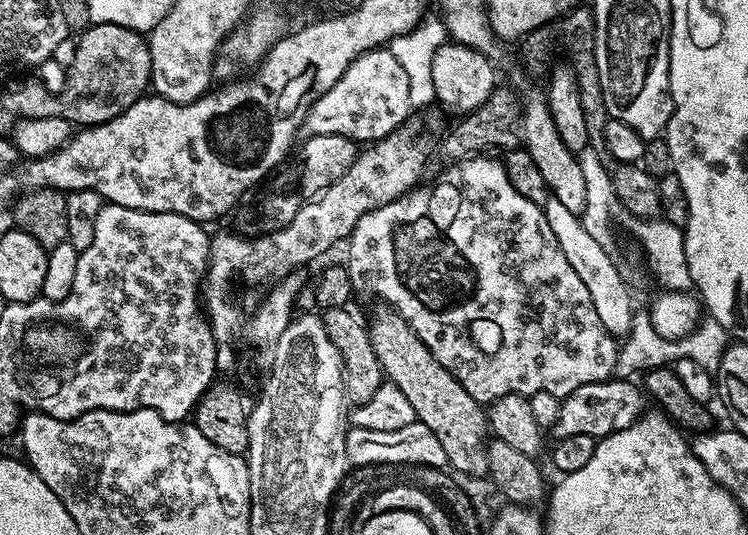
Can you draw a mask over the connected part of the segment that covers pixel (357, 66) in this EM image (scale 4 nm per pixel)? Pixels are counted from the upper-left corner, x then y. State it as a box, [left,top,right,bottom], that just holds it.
[302,47,410,142]

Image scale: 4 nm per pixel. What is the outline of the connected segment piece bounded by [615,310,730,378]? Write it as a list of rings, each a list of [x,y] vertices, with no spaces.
[[[633,311],[632,329],[628,332],[626,339],[619,345],[616,358],[615,375],[620,378],[628,378],[639,370],[657,368],[660,365],[667,365],[680,359],[693,359],[698,362],[708,373],[715,373],[724,357],[724,352],[728,349],[730,337],[728,331],[711,318],[701,319],[692,332],[687,332],[684,336],[679,336],[677,340],[669,340],[667,336],[660,336],[652,329],[652,318],[647,311]]]

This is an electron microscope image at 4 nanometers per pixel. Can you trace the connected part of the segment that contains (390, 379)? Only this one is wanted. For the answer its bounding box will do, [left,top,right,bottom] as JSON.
[366,303,490,476]

